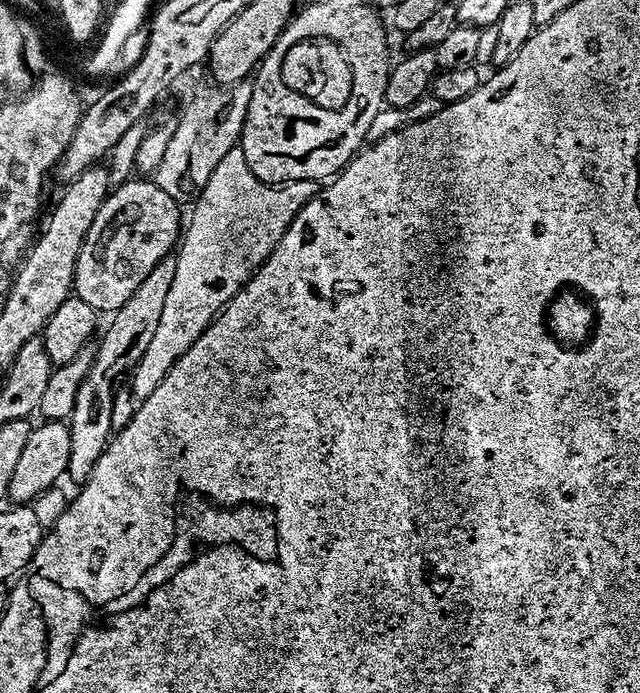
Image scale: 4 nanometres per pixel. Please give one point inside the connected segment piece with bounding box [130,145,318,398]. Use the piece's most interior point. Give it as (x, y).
(238, 220)

